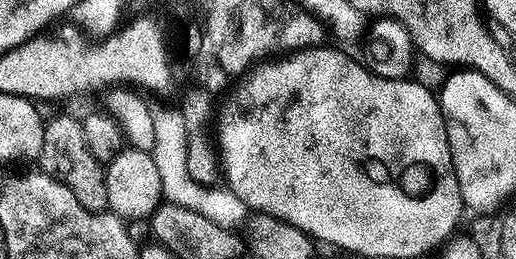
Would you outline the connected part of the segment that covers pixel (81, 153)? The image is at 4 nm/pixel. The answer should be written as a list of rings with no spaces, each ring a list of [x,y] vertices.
[[[56,116],[45,123],[45,144],[38,159],[39,167],[47,176],[53,176],[58,182],[70,186],[74,190],[74,198],[86,206],[91,212],[102,212],[108,208],[106,194],[106,168],[90,154],[90,146],[86,146],[86,134],[82,134],[82,119],[72,116]]]

